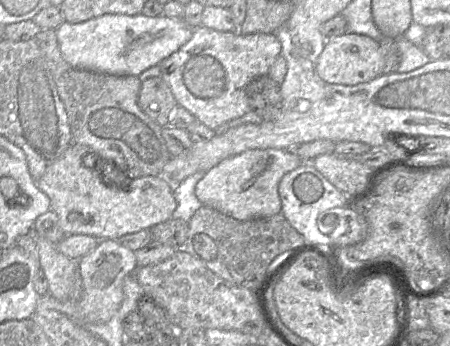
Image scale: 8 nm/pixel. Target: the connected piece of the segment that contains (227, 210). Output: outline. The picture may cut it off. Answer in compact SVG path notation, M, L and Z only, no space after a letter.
M252 149L222 160L205 173L195 187L200 202L240 221L272 216L281 212L279 182L302 160L293 150Z

